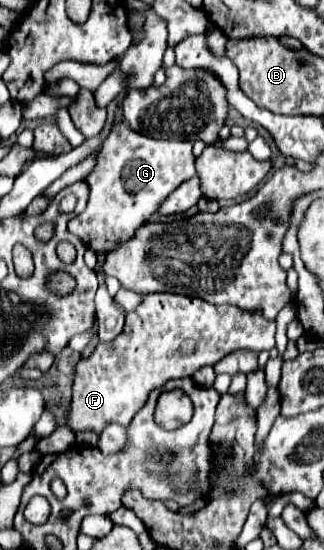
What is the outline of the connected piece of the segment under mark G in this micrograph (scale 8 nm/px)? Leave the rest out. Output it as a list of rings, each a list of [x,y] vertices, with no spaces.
[[[116,125],[98,151],[94,169],[86,175],[90,197],[86,209],[76,215],[68,229],[78,235],[92,251],[108,253],[116,241],[126,241],[144,225],[158,205],[186,179],[196,175],[190,141],[156,141],[132,133],[128,125]]]

